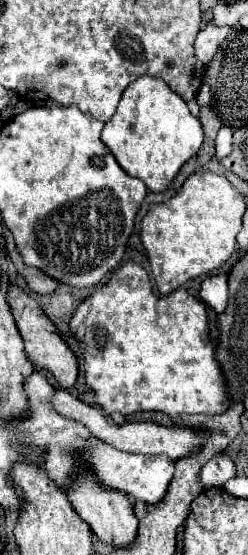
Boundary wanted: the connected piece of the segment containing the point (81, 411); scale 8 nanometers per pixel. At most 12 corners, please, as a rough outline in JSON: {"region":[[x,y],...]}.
{"region":[[62,388],[50,402],[64,418],[82,422],[98,440],[122,452],[196,452],[204,432],[154,422],[112,424]]}

